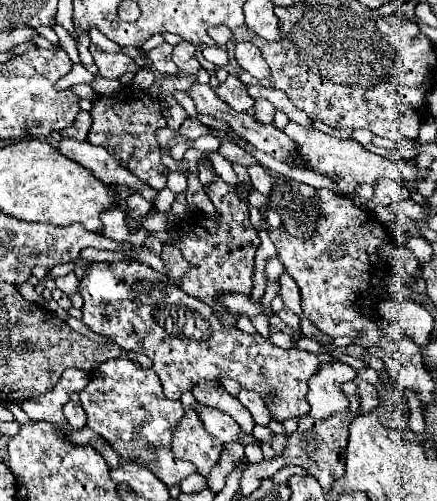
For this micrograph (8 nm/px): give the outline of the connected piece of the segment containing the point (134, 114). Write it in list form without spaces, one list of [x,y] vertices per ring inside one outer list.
[[[127,86],[111,96],[101,96],[101,94],[95,96],[93,104],[95,104],[91,108],[93,124],[89,128],[87,142],[93,146],[105,148],[111,156],[115,156],[115,160],[123,168],[129,168],[131,174],[135,174],[147,186],[161,192],[167,184],[167,174],[161,164],[161,148],[159,148],[159,142],[155,140],[155,136],[157,136],[157,130],[167,124],[167,120],[161,112],[159,98],[151,96],[149,92],[145,92],[141,88]]]

